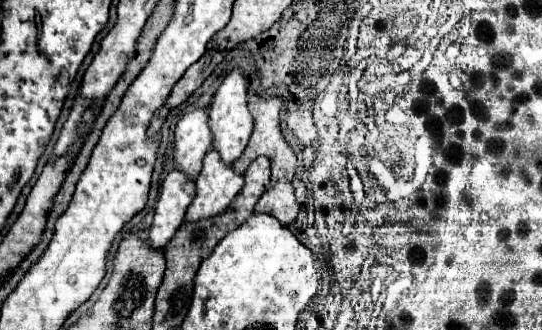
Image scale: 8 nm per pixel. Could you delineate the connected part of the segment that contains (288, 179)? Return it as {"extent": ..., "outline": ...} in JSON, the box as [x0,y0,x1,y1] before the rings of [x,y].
{"extent":[232,93,300,225],"outline":[[[248,93],[248,107],[250,107],[250,113],[254,115],[254,133],[252,133],[250,143],[244,149],[244,153],[232,163],[232,169],[236,173],[244,173],[248,169],[248,163],[252,163],[256,157],[260,157],[260,155],[270,157],[272,183],[270,183],[270,189],[264,191],[264,195],[258,199],[258,205],[256,205],[258,209],[256,211],[258,213],[270,213],[282,225],[288,225],[300,213],[300,203],[298,203],[294,187],[292,187],[292,179],[294,179],[296,165],[298,165],[298,153],[290,147],[290,143],[284,139],[284,135],[280,131],[282,97],[262,97],[262,95],[256,95],[256,93]]]}

